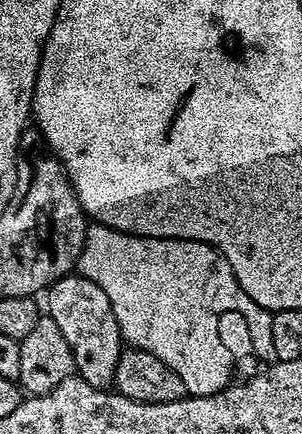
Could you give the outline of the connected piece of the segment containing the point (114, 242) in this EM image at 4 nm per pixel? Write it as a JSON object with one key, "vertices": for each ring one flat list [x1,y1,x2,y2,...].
{"vertices":[[92,223,87,230,85,246,79,256,78,275,97,282,117,314,117,326,124,341,130,347,140,348,153,358,161,358,181,382,185,382,188,393,192,396,212,396,232,383,231,352,223,345,219,337,219,319,226,312,236,312,247,323,251,334,251,344,263,362,275,360,273,350,272,313,266,308,259,308,249,294,239,285,235,271,227,259,210,244,199,240,158,240,152,236,130,236,127,232,118,232,115,228,106,228,104,224]]}

